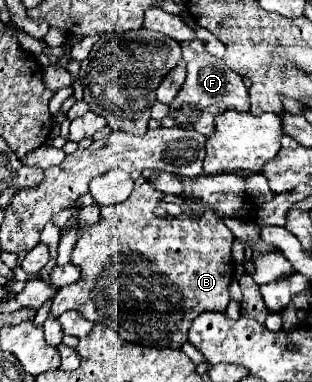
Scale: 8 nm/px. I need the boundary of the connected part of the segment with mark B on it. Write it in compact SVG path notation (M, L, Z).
M150 184L136 188L130 198L118 206L104 206L100 220L94 226L82 226L72 250L72 264L82 270L82 278L62 288L52 302L50 316L58 318L66 310L78 310L90 322L98 322L116 330L124 340L144 346L180 348L188 340L192 320L202 312L226 312L230 296L228 284L234 278L232 244L234 236L224 222L204 204L198 204L198 216L168 216L156 218L154 206L164 194Z

